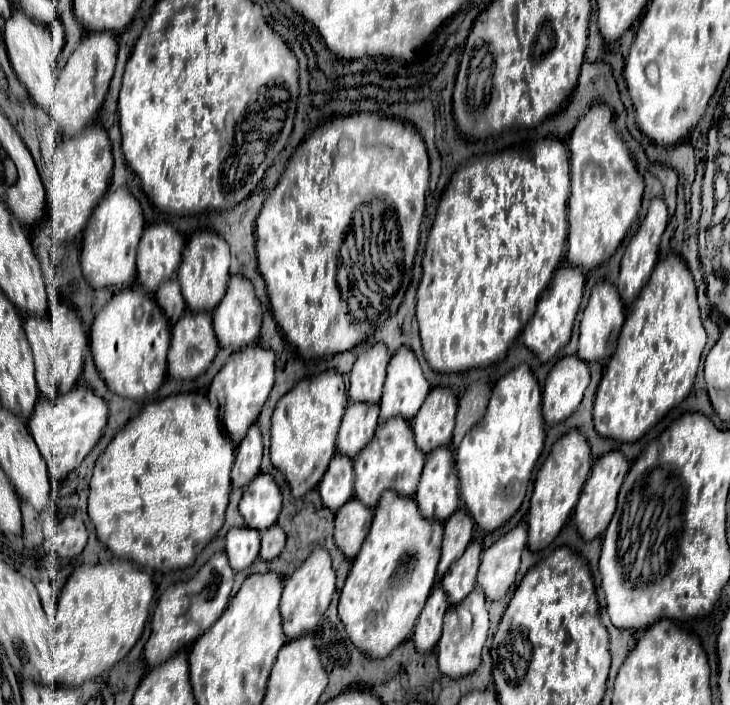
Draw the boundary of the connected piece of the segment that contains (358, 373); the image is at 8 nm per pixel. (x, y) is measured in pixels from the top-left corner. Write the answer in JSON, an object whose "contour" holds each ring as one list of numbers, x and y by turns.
{"contour":[[377,342,375,346,363,350,363,354,357,356,351,370,351,378,349,378,351,400,363,400,363,402,381,400,389,358,391,354,383,342]]}

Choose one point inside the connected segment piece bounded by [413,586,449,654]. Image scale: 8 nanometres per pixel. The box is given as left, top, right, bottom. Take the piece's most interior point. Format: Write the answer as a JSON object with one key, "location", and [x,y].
{"location":[428,628]}

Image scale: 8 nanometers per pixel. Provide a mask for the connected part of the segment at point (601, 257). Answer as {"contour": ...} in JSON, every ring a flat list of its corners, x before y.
{"contour":[[603,102,589,106,567,142,571,154,567,260,573,266,591,270,611,258,631,224,637,220,641,210,643,178,631,160,625,140,615,130,613,110]]}

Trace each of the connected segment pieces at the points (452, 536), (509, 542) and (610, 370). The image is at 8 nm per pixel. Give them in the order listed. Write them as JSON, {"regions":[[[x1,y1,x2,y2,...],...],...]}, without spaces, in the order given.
{"regions":[[[455,510,447,520,445,520,445,536,443,536,443,548,441,548,441,560,439,560,439,576,443,576,449,566,463,554,467,544,473,538,473,528,475,522,465,514,465,510]],[[519,522,489,548,485,548,479,566,477,586,485,592,487,598,499,600,513,586,525,544,527,528,523,526,523,522]],[[669,252,657,262,645,290,627,312,621,342,617,342,595,394,595,430,607,438,637,442,673,406,687,398,705,344,707,332,699,318,693,276,683,258]]]}

